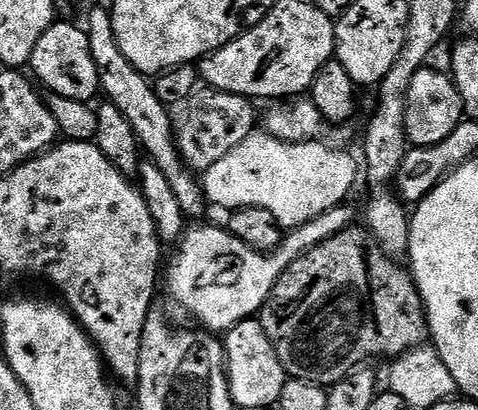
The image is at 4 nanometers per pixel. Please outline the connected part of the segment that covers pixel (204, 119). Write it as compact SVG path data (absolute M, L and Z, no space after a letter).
M209 87L201 88L186 104L184 125L180 127L176 140L179 153L187 168L196 173L206 172L208 167L224 159L233 147L238 147L251 136L256 125L253 100L230 92L220 92Z

